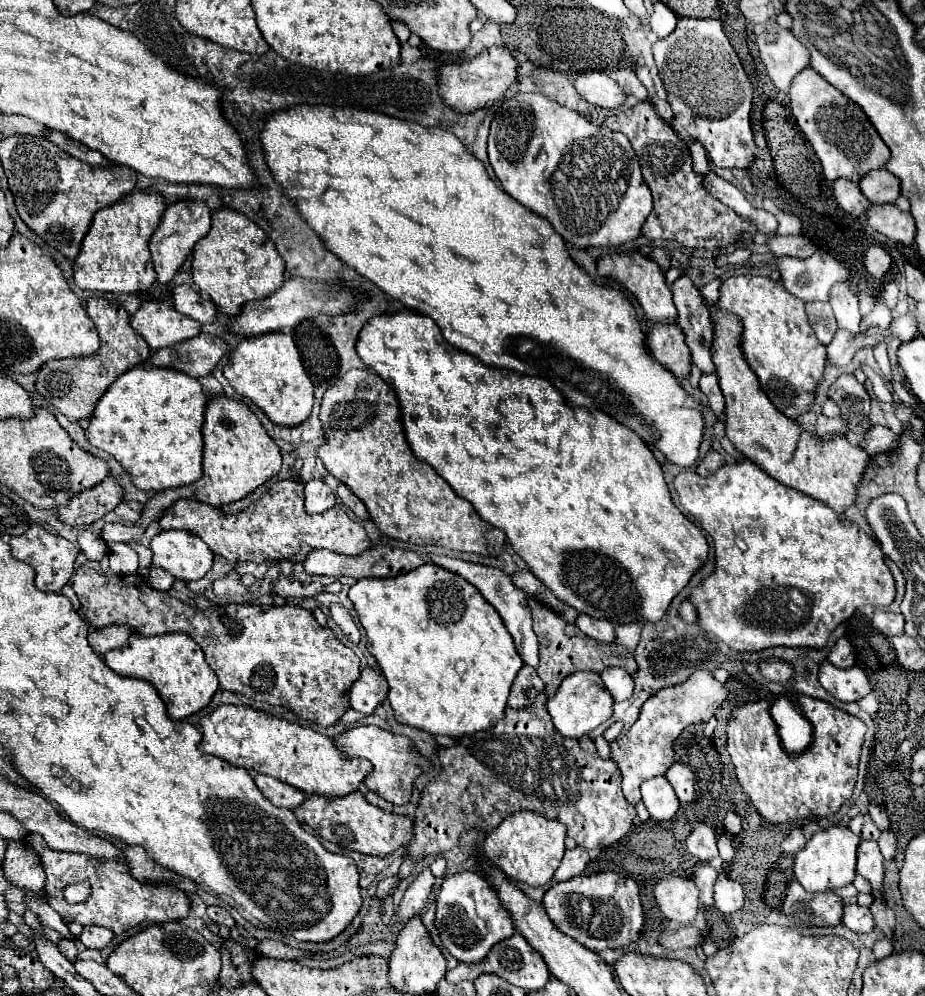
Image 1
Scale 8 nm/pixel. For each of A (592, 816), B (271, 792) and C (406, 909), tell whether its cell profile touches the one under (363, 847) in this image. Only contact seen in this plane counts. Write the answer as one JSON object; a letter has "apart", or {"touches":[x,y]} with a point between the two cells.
{"A":{"touches":[412,833]},"B":{"touches":[300,804]},"C":"apart"}

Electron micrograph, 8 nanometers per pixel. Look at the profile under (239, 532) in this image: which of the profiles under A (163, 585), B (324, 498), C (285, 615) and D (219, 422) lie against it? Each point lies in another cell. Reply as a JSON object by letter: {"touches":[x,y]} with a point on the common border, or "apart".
{"A":"apart","B":{"touches":[314,513]},"C":"apart","D":{"touches":[189,499]}}

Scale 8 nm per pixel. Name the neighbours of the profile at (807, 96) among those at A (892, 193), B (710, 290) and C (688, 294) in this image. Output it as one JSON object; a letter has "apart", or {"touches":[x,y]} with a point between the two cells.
{"A":{"touches":[869,171]},"B":"apart","C":"apart"}

